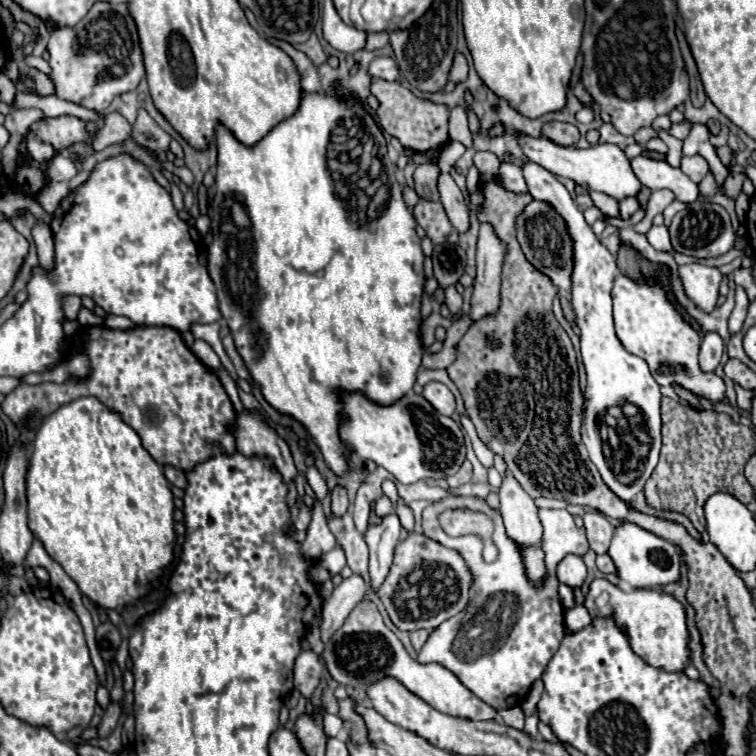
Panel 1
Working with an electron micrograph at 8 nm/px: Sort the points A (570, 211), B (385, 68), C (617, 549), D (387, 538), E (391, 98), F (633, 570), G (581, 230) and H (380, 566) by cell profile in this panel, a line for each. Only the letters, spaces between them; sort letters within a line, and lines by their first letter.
A G
B
C F
D H
E

